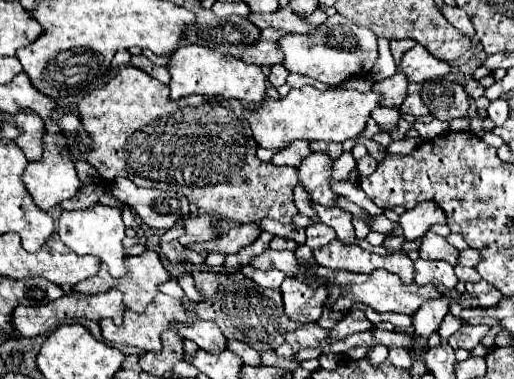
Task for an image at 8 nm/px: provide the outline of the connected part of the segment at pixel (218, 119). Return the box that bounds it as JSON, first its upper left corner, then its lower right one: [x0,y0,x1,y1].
[78,65,298,225]

